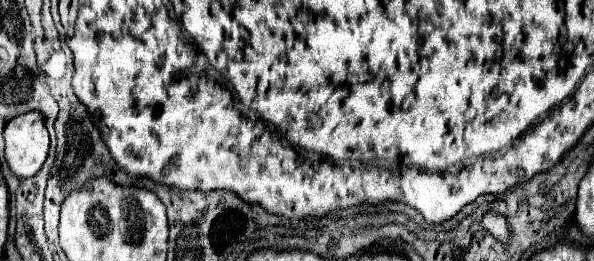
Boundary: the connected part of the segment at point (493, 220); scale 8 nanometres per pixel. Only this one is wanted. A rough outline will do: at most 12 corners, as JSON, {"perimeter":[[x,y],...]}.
{"perimeter":[[495,212],[481,218],[481,226],[501,242],[511,232],[507,218]]}

